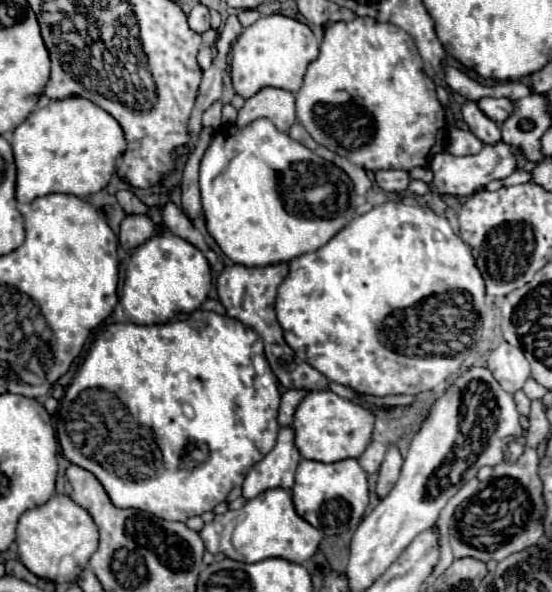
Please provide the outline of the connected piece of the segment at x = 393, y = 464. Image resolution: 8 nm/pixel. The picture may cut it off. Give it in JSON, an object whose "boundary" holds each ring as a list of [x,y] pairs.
{"boundary":[[[389,445],[387,455],[385,455],[383,463],[381,463],[379,481],[377,481],[377,495],[379,495],[379,497],[385,497],[385,495],[391,491],[393,483],[395,483],[397,477],[399,477],[401,467],[403,467],[403,455],[401,455],[399,447],[397,447],[397,445]]]}

